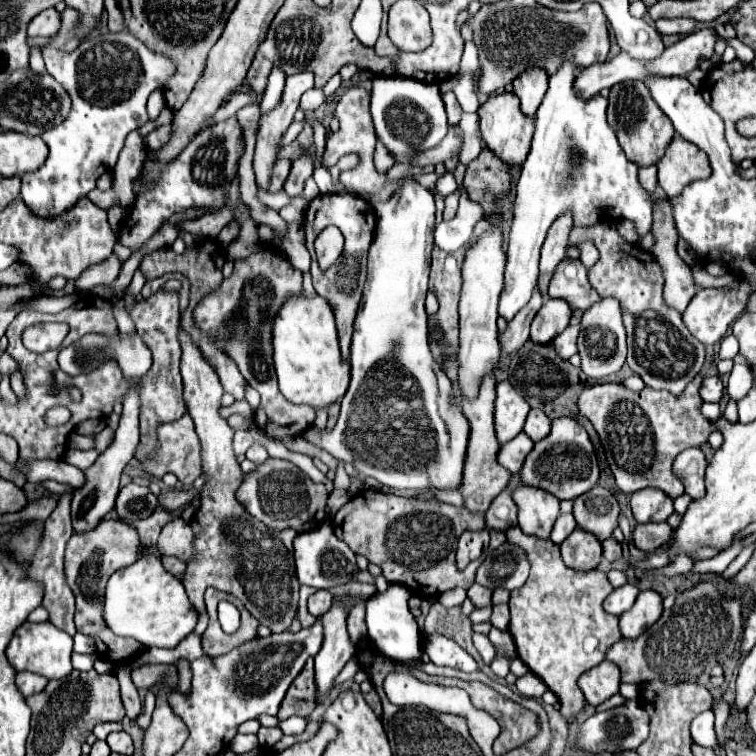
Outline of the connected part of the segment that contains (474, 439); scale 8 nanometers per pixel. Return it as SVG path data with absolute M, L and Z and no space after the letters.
M492 373L490 377L486 377L486 381L482 381L482 389L478 389L478 397L474 397L474 401L462 401L462 411L468 417L472 431L468 441L468 455L464 463L464 479L460 493L466 499L466 509L474 513L486 513L492 499L506 489L512 477L512 473L502 465L498 465L496 461L500 443L494 433L494 397L496 397L496 375Z

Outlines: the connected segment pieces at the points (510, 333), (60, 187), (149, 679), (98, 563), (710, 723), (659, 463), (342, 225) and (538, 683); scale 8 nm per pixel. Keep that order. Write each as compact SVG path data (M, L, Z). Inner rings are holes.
M534 289L532 299L526 307L520 309L520 313L514 315L514 319L508 321L506 329L498 335L500 341L500 349L502 355L508 355L512 351L518 351L526 341L528 341L528 333L530 333L530 323L534 319L534 315L538 313L538 309L542 307L542 295L538 293L538 289Z
M92 33L74 51L44 47L42 57L48 73L54 73L54 79L62 83L72 97L72 111L66 121L42 135L50 149L46 163L38 171L22 175L22 201L26 203L26 207L30 207L34 215L50 219L72 209L76 201L86 197L96 187L96 179L102 173L114 169L126 135L148 123L148 95L164 85L170 75L174 75L174 63L164 55L152 53L132 33Z
M144 665L138 669L132 669L132 681L138 689L150 689L162 675L166 675L166 681L174 689L178 687L178 673L174 665Z
M102 521L96 529L72 535L72 539L66 545L66 579L70 589L76 595L76 615L74 623L76 629L84 635L90 635L96 639L98 655L104 659L110 659L112 663L130 663L140 651L144 649L142 643L126 637L118 637L112 633L112 629L106 625L102 617L102 605L104 605L104 589L108 577L122 567L132 565L142 555L142 545L138 541L138 533L121 521Z
M704 711L692 721L692 739L702 747L716 745L716 731L714 731L714 713Z
M696 375L678 397L652 387L644 387L636 393L626 389L622 381L592 385L580 393L578 409L594 425L606 451L606 461L622 493L628 495L644 487L656 487L672 499L684 494L682 481L672 473L672 463L680 451L702 447L714 429L714 425L700 413L704 401L698 387L702 381L704 377ZM644 415L648 417L648 423L644 423Z
M328 193L328 195L318 195L314 201L310 201L306 209L306 245L311 254L310 274L316 293L324 297L334 315L336 315L336 327L338 327L338 341L340 341L340 353L342 359L348 359L350 353L350 339L352 339L352 323L360 305L364 281L366 281L366 253L368 247L374 239L374 229L376 229L376 213L374 209L360 197L352 195L340 195L340 193ZM328 225L336 225L342 235L344 235L344 251L342 257L326 271L320 269L314 249L314 242L318 233L326 229Z
M526 673L524 677L520 677L520 679L516 681L516 687L518 687L518 691L520 691L522 695L532 697L532 699L540 699L540 697L544 695L544 691L548 689L548 687L544 685L544 681L542 681L540 677L536 677L534 673Z

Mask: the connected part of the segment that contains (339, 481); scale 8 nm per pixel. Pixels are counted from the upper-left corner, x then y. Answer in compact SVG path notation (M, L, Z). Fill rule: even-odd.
M338 461L338 469L334 478L334 487L340 487L340 489L348 490L348 487L351 485L350 477L344 469L344 462Z

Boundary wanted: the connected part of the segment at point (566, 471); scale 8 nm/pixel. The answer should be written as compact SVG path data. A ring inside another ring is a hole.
M570 417L552 421L550 435L534 445L534 449L526 457L524 467L520 471L522 483L540 487L558 499L580 497L582 493L590 491L598 483L598 477L600 477L600 469L598 469L598 463L594 457L590 437L588 437L586 429Z

